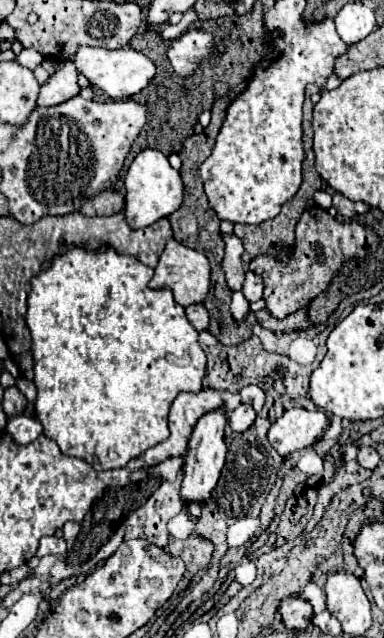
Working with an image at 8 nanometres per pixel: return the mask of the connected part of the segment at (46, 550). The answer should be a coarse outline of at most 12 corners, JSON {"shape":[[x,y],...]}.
{"shape":[[44,536],[36,556],[64,554],[66,542],[58,536]]}

